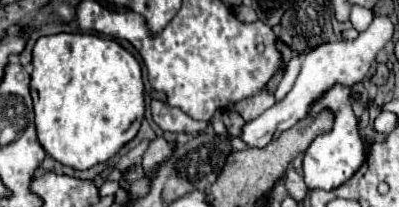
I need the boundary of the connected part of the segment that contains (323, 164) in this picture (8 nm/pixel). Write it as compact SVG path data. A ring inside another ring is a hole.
M335 86L331 88L319 102L313 104L311 112L321 112L321 110L333 110L335 112L335 122L333 128L321 136L317 136L311 146L305 152L305 160L303 160L303 170L305 170L305 184L309 188L323 188L323 190L333 190L337 186L341 186L345 180L349 180L357 168L361 166L361 162L365 160L363 154L363 140L357 128L357 118L351 110L351 90L345 86Z

